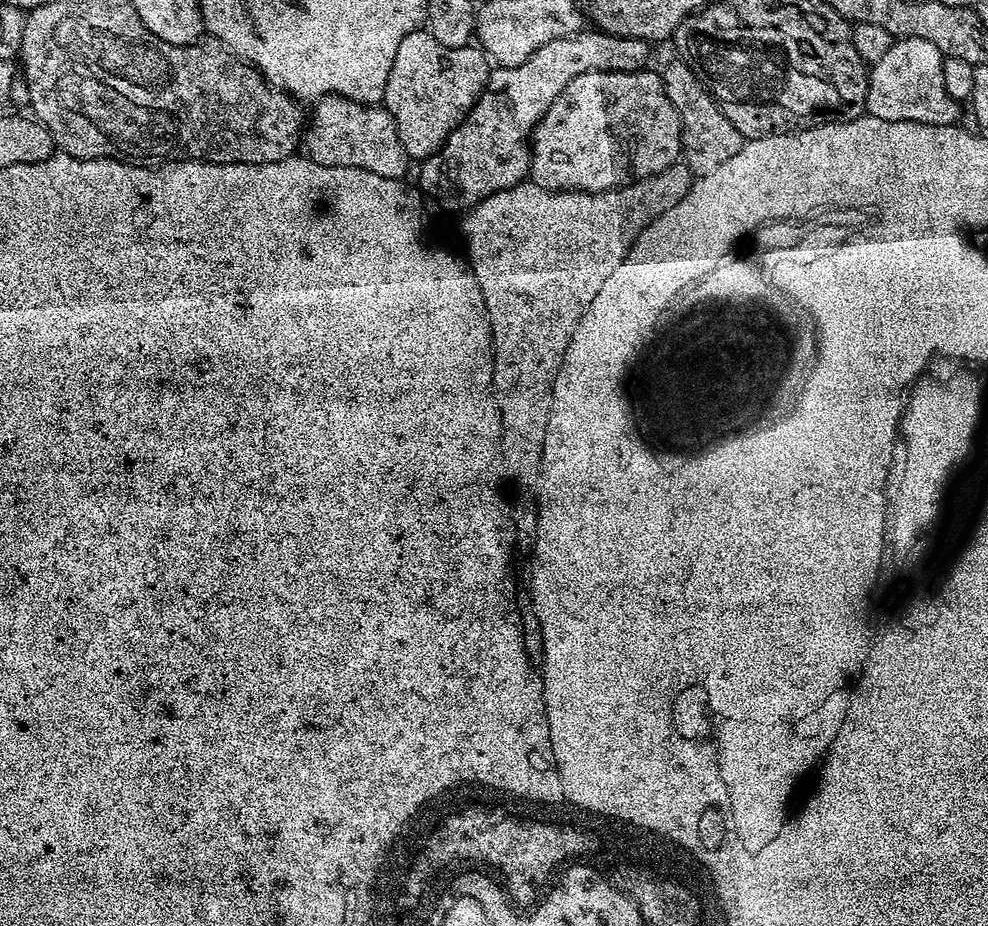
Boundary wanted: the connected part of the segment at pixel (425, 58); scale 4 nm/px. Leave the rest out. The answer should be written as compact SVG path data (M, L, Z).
M417 30L402 38L402 43L398 45L398 54L394 54L394 66L390 66L390 78L386 78L382 107L394 118L398 138L408 157L413 161L423 162L442 147L449 134L468 117L476 99L484 93L489 71L490 61L479 47L442 46L442 42L437 42L426 30Z

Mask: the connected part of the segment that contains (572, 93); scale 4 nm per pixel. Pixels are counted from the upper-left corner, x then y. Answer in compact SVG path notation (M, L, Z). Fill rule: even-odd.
M652 71L578 74L578 78L574 78L570 82L570 86L566 86L566 90L562 90L562 94L558 94L558 98L554 98L554 106L550 106L550 110L546 110L546 114L536 123L536 128L532 132L530 141L532 149L531 183L542 186L547 192L609 192L615 188L624 188L628 184L636 184L639 180L649 180L651 176L659 176L661 172L677 163L682 156L678 110L674 110L670 98L666 98L663 75L659 71Z

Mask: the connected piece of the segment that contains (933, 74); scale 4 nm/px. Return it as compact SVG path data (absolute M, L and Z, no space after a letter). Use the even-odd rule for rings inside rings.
M905 36L892 41L892 46L876 64L871 65L868 76L868 97L864 103L867 115L874 118L886 118L886 122L922 122L923 124L956 124L959 121L961 105L946 94L942 83L944 57L926 38Z

